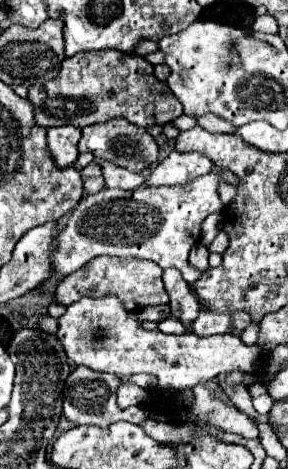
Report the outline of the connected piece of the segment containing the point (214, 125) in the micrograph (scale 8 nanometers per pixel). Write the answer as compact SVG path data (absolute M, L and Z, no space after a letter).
M206 113L206 115L196 115L196 121L202 129L210 131L210 133L232 133L232 127L230 123L224 123L222 119L218 119L216 115L212 113Z

